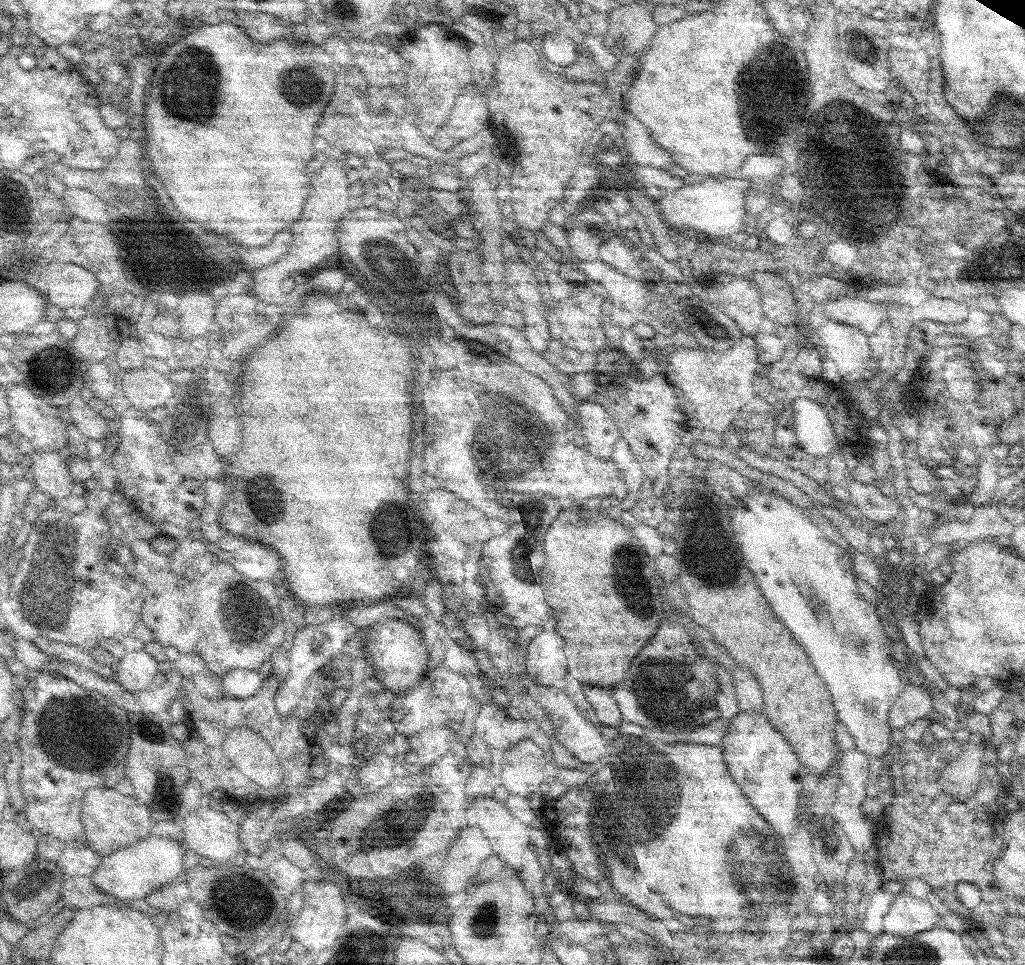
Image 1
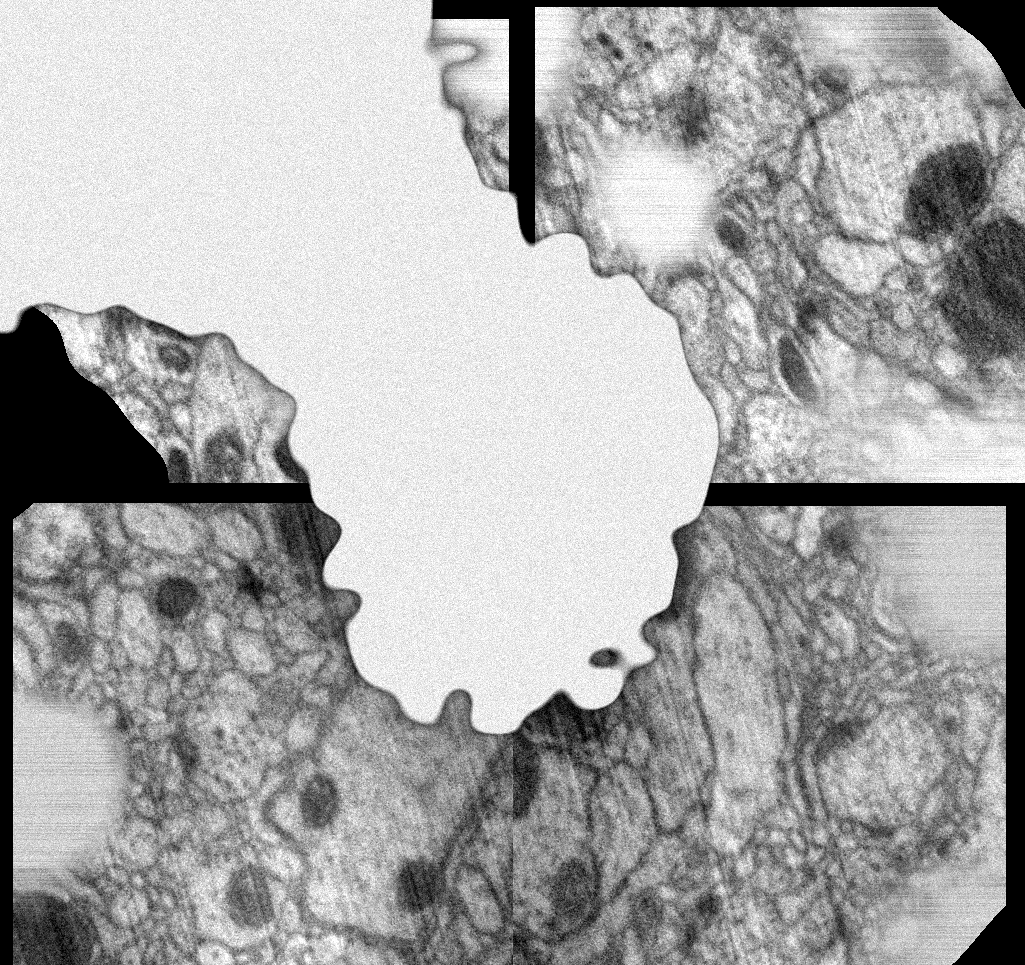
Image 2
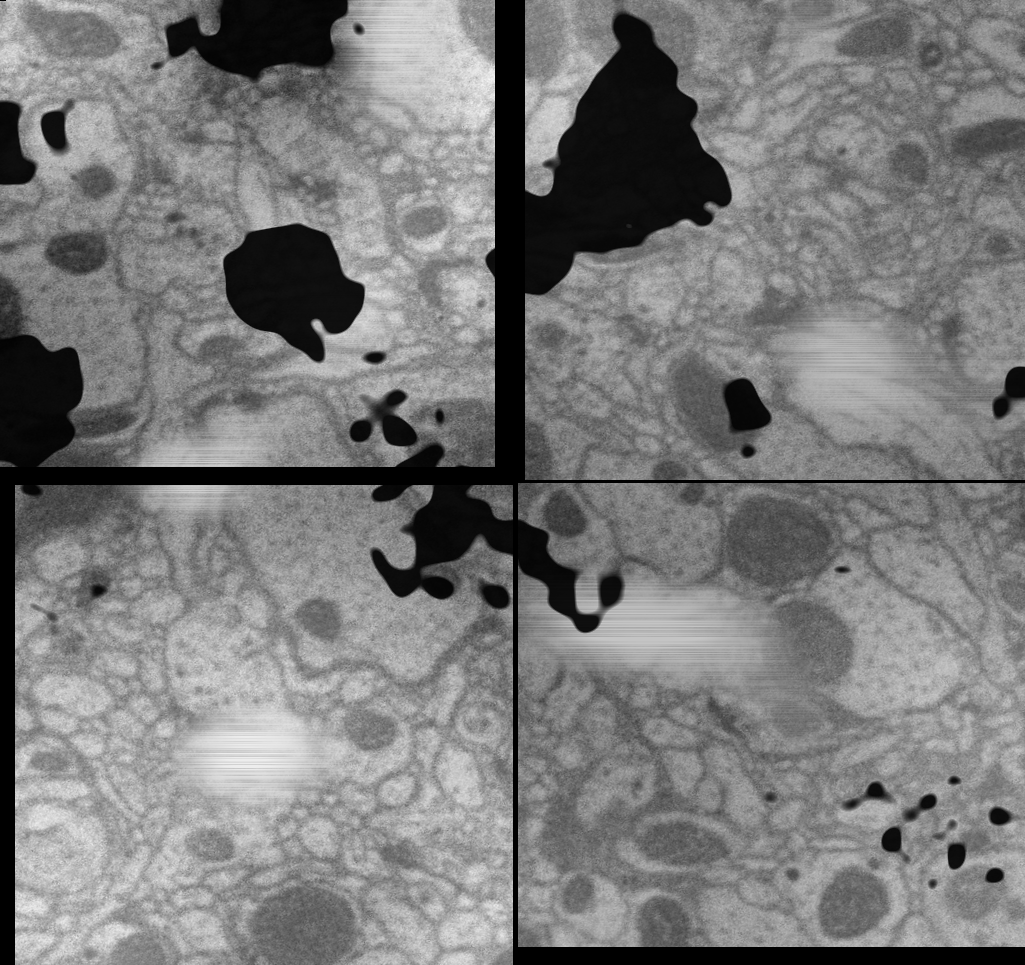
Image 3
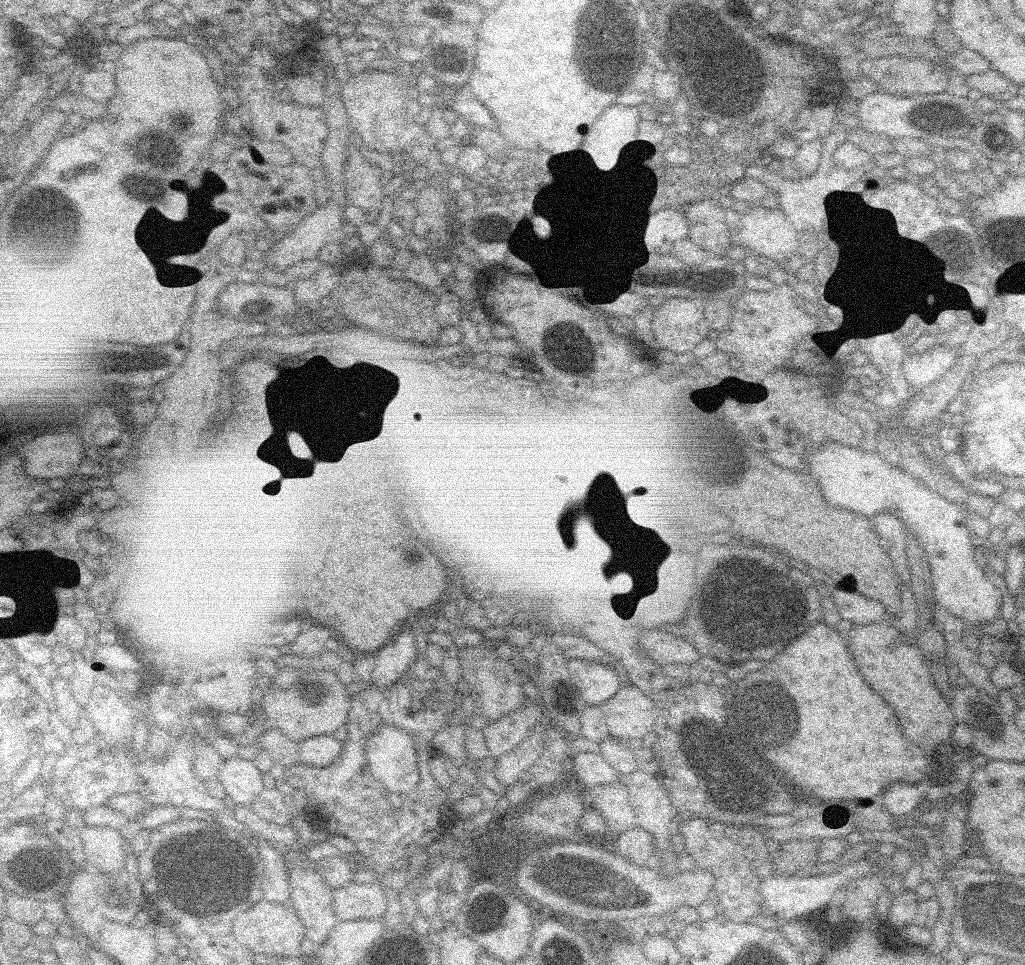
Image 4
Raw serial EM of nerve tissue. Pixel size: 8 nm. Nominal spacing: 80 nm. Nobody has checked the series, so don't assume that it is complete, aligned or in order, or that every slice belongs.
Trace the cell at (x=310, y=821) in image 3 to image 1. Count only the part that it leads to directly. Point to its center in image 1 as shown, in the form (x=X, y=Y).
(x=135, y=672)

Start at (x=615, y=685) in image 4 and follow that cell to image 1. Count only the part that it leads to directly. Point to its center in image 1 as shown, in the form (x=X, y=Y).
(x=498, y=726)

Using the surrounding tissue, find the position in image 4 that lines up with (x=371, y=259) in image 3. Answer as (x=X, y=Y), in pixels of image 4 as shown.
(x=433, y=255)

